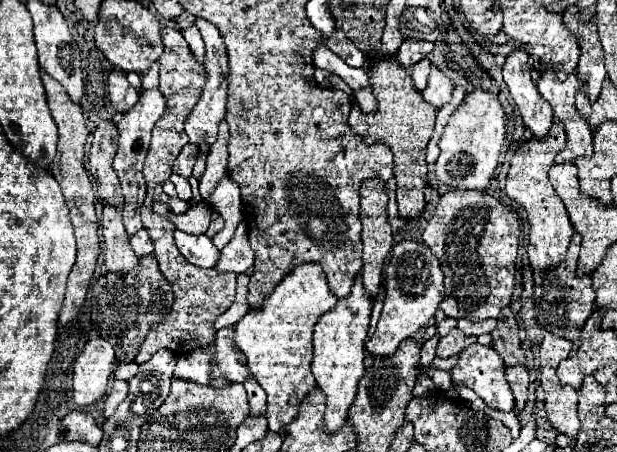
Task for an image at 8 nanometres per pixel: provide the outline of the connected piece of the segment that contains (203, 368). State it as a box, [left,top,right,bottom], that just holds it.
[173,350,211,384]

